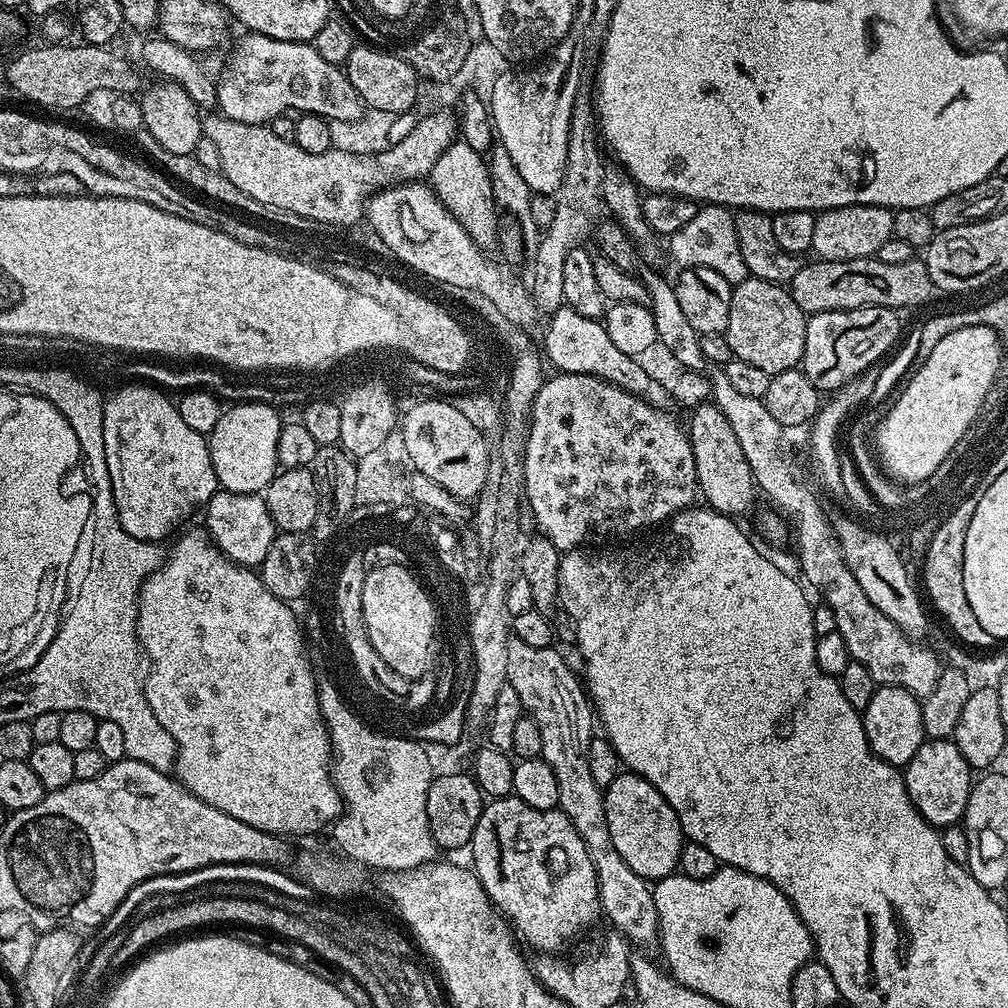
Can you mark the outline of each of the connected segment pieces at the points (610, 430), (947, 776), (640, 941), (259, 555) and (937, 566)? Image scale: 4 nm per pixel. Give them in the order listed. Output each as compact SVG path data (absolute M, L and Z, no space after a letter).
M556 372L549 375L544 385L538 390L532 407L532 420L528 423L528 441L524 455L524 490L523 499L526 508L532 511L532 520L536 523L535 530L541 537L550 541L561 553L571 552L573 548L587 545L591 536L624 536L627 532L636 532L639 528L648 528L651 524L671 521L673 516L693 507L698 500L696 486L696 467L694 466L694 450L688 440L687 431L680 428L668 417L667 411L652 407L646 401L631 396L626 390L614 386L608 380L603 380L590 374L570 374Z
M925 739L924 745L910 758L902 772L904 785L910 794L910 802L922 814L924 821L937 830L959 825L964 818L966 802L974 783L974 769L962 758L955 739Z
M515 638L509 639L508 645L506 646L506 674L508 675L507 684L509 684L510 686L514 686L514 690L518 690L518 698L520 699L521 709L523 709L523 711L525 713L527 713L527 715L531 716L532 721L534 723L536 723L536 725L538 726L538 730L542 733L542 750L540 751L540 756L550 766L550 770L554 770L554 778L558 778L558 798L560 799L558 807L559 807L560 811L562 811L566 814L566 818L570 818L570 822L574 826L574 830L578 830L578 838L582 838L582 842L584 843L584 845L586 846L586 850L590 854L590 862L594 862L594 874L598 878L598 890L600 891L600 911L601 911L601 913L603 913L603 915L606 917L606 920L607 920L607 916L608 916L609 922L612 923L609 925L611 925L611 927L613 929L615 929L615 931L622 933L624 935L624 937L627 938L628 940L632 941L633 944L635 944L637 946L645 946L644 944L655 945L657 943L658 937L660 935L660 927L658 926L658 906L654 906L654 894L652 893L652 888L650 887L649 881L643 880L642 877L640 877L638 874L634 874L634 870L630 870L630 866L626 866L626 862L622 862L622 854L618 854L618 850L614 850L614 841L612 841L612 839L610 839L610 826L606 822L606 810L604 809L604 793L603 793L602 789L600 789L599 786L596 785L596 783L594 782L594 777L592 777L590 774L590 762L588 761L588 747L590 746L590 742L594 738L594 732L592 732L592 724L593 724L593 728L594 728L594 709L593 709L593 707L592 707L592 705L591 705L591 703L586 695L585 689L582 687L581 681L578 679L578 676L577 676L578 681L576 681L575 674L572 673L570 669L568 669L567 662L564 661L563 658L560 657L558 653L556 653L556 651L557 651L557 649L555 647L539 648L538 646L526 646L526 642L522 642L521 640L517 640Z
M217 490L203 509L203 527L212 539L216 549L235 564L255 569L266 558L266 550L270 550L270 542L274 542L277 530L270 518L270 510L266 510L263 495L251 492L238 494Z
M974 495L973 501L965 501L965 502L959 502L958 506L954 506L953 510L950 513L950 519L948 519L947 523L943 523L941 525L937 525L936 527L933 527L931 529L932 537L928 540L928 549L924 552L924 588L923 591L926 593L926 600L929 605L930 603L933 604L934 607L936 607L936 612L938 615L941 616L942 619L945 620L946 623L948 623L948 628L950 631L953 632L954 635L957 636L958 639L961 640L964 644L973 644L976 648L986 648L982 650L988 650L991 648L988 648L990 646L993 647L994 641L990 634L986 634L986 630L982 630L982 622L978 622L978 618L974 615L974 610L970 610L970 602L966 602L966 586L962 582L962 562L964 561L964 551L966 550L966 529L970 526L970 518L974 518L974 509L978 507L978 498L979 496Z

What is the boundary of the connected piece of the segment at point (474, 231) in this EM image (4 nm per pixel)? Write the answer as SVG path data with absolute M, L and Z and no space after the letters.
M457 139L434 162L430 173L430 187L440 201L450 210L450 214L472 235L472 239L480 242L483 236L492 228L492 210L494 201L491 188L491 174L489 172L489 161L466 142Z

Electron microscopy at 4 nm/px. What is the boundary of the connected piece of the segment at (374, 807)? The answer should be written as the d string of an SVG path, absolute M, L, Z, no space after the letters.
M330 693L318 696L320 714L332 742L332 779L340 791L342 811L331 825L343 855L365 869L405 872L437 859L438 849L426 818L426 794L434 779L429 749L401 735L381 739L369 735Z

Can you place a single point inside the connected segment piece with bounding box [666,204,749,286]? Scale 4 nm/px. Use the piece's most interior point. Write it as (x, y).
(708, 239)

